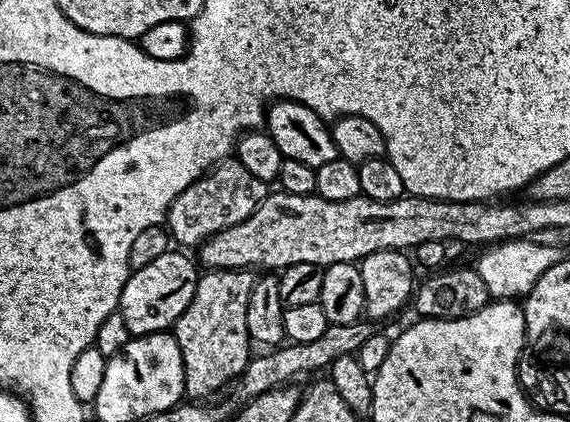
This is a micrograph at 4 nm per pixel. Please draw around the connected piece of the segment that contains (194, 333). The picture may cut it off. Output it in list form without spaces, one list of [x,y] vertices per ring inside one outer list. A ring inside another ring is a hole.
[[[207,269],[200,274],[193,301],[189,301],[173,328],[181,349],[183,390],[188,400],[210,400],[246,369],[253,355],[253,344],[245,325],[245,309],[249,309],[249,293],[253,293],[256,278],[251,269]]]

